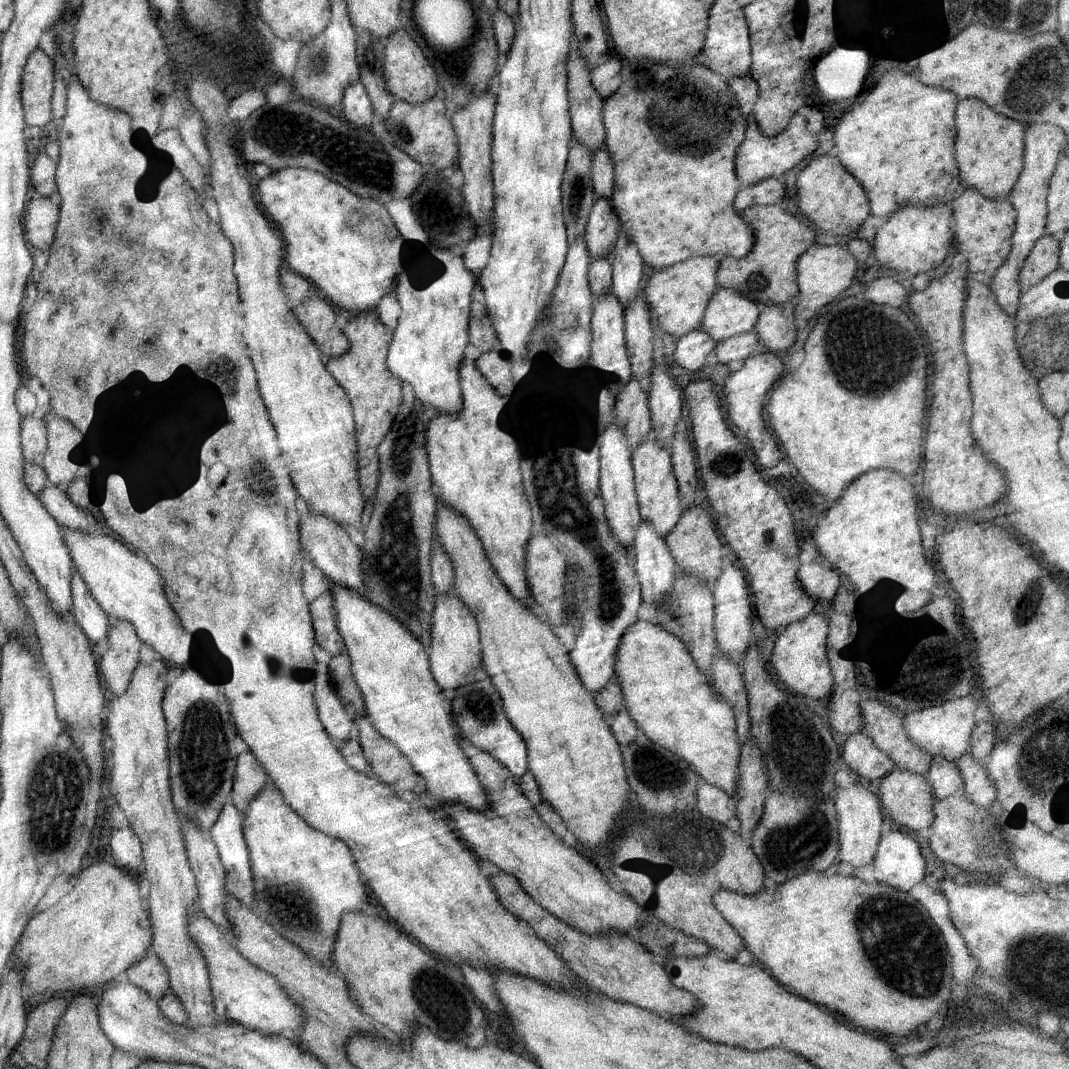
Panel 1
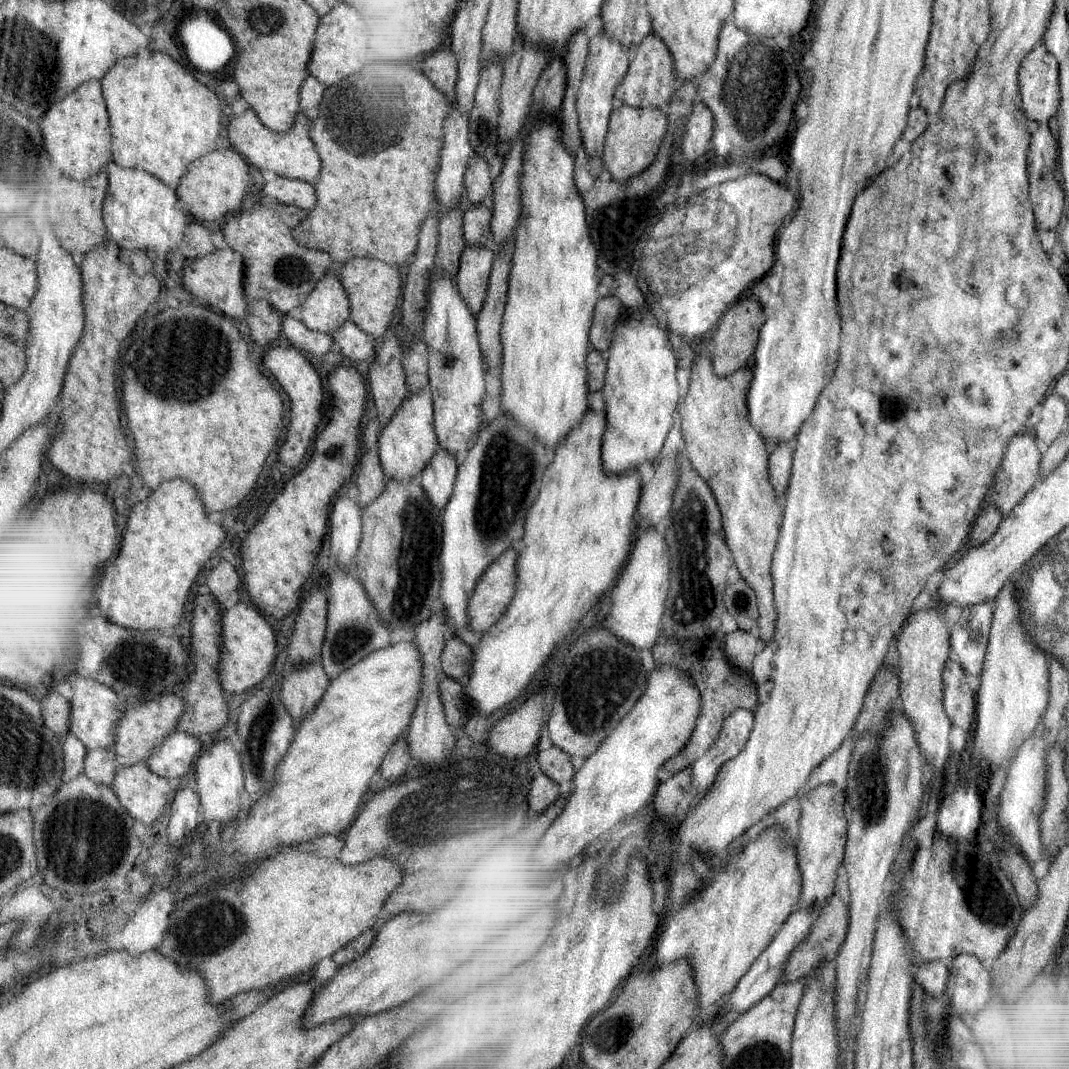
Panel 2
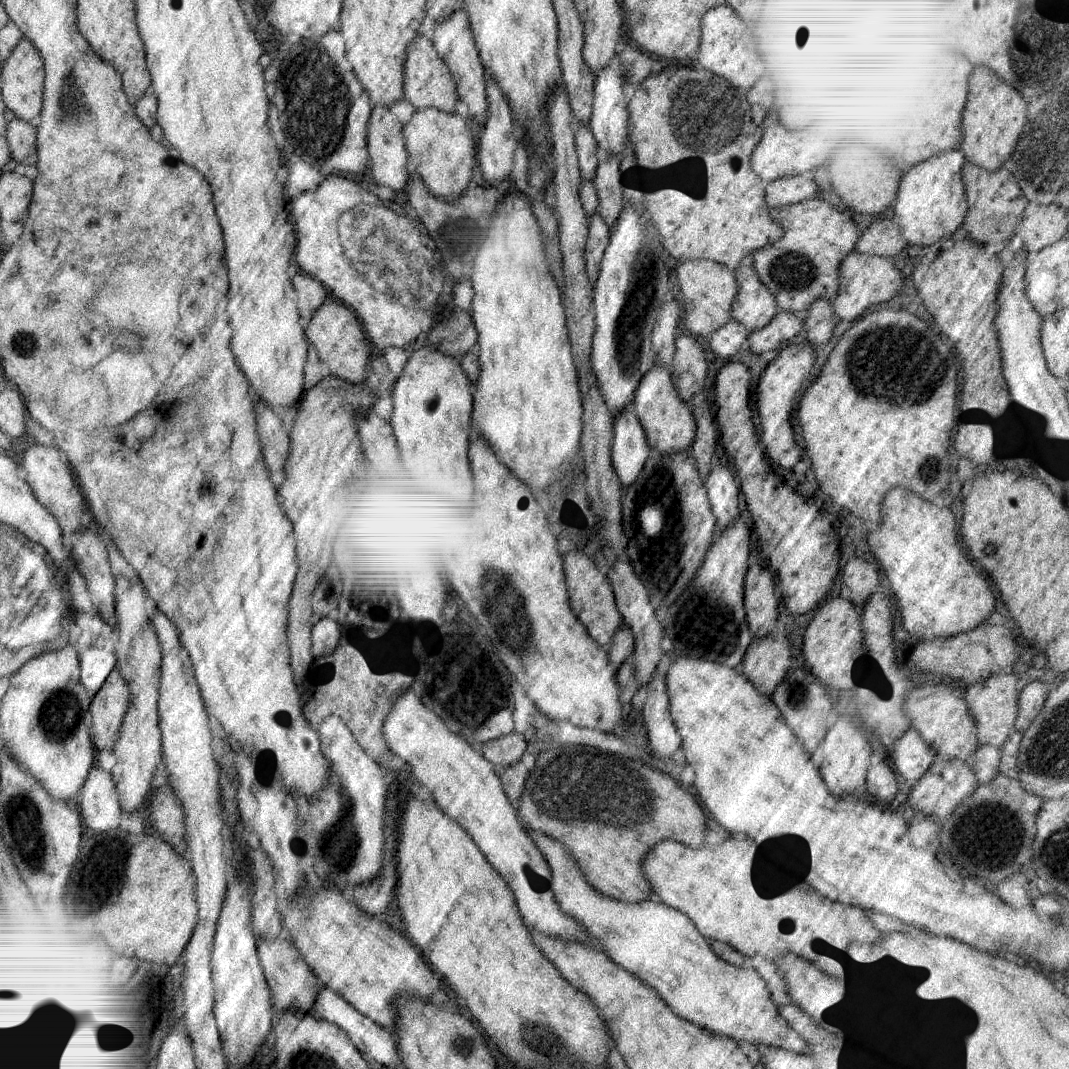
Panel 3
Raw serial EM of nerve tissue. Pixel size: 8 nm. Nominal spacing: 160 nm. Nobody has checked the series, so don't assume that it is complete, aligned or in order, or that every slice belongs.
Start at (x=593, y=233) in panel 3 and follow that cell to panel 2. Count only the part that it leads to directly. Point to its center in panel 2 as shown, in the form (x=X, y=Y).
(x=471, y=282)

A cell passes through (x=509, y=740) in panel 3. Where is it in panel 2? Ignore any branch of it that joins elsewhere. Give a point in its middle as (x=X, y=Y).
(x=555, y=764)

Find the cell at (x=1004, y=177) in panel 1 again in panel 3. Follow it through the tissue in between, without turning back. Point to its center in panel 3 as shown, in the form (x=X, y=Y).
(x=995, y=113)

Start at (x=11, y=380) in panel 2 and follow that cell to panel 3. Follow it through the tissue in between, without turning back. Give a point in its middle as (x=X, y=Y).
(x=1063, y=335)

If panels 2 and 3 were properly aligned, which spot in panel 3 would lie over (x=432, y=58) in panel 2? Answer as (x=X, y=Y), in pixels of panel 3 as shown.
(x=636, y=58)

